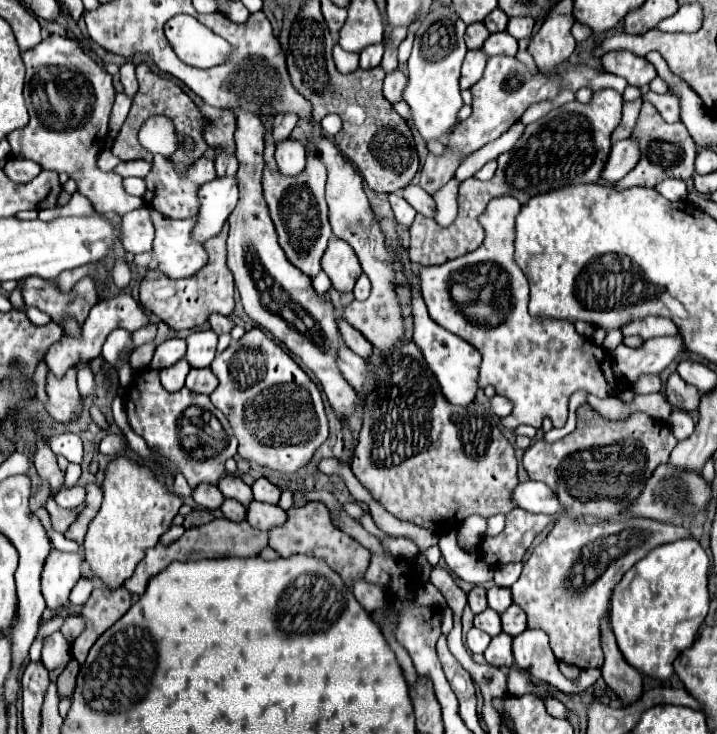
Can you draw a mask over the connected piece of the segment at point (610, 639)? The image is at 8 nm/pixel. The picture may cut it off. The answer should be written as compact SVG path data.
M602 623L602 649L606 657L602 667L606 685L620 697L624 707L636 703L642 697L642 675L626 663L626 659L618 651L612 629L606 623Z

